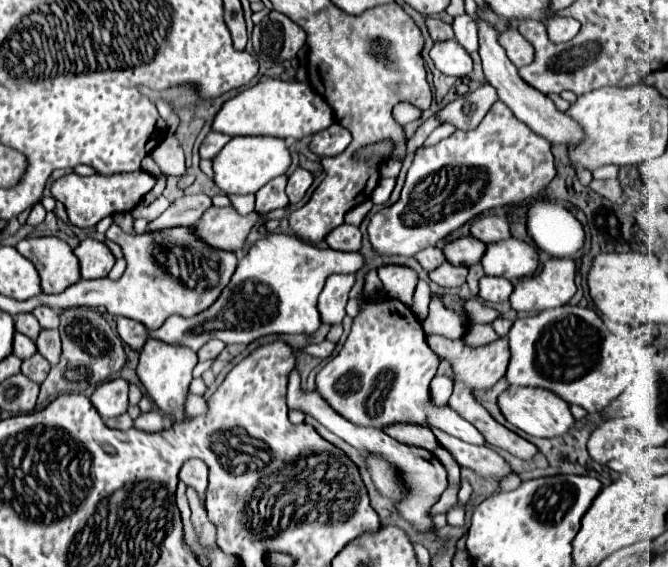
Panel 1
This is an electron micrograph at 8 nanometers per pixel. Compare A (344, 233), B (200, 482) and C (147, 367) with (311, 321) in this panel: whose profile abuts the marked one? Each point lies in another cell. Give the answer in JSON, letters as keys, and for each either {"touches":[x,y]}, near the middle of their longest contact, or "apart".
{"A":{"touches":[343,251]},"B":"apart","C":{"touches":[172,344]}}

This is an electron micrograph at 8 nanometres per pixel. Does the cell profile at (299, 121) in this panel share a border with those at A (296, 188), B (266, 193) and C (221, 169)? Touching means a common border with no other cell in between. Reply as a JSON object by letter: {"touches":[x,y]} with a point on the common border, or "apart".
{"A":"apart","B":"apart","C":{"touches":[260,135]}}

